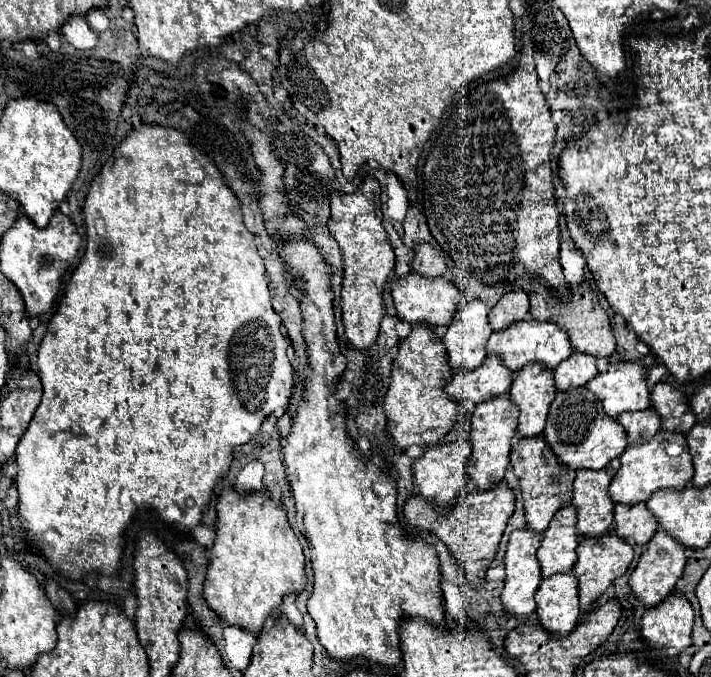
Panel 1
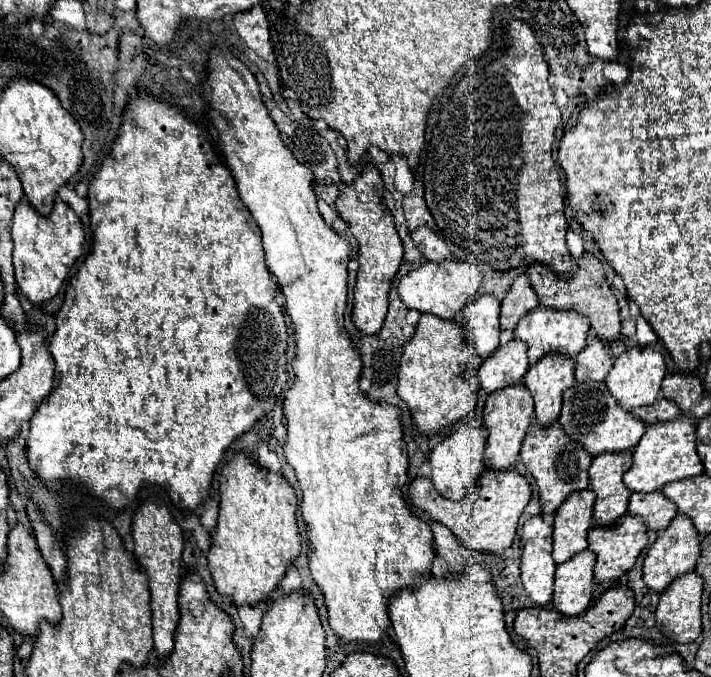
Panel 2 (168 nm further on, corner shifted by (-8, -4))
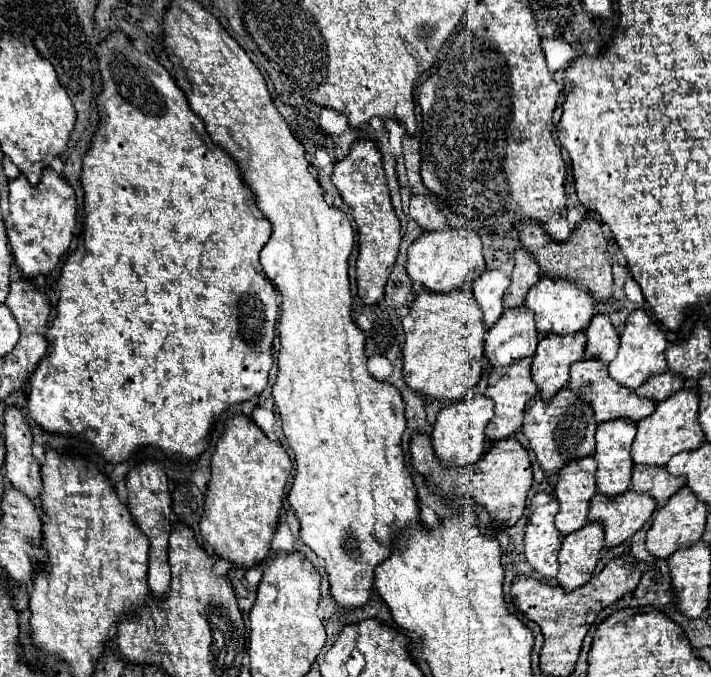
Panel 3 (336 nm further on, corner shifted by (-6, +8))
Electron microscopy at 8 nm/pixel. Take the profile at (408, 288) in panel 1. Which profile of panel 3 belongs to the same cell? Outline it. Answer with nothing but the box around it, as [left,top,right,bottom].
[407,228,485,292]

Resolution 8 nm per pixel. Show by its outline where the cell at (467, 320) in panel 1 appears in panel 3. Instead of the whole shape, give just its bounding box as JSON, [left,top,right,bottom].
[472,270,509,328]

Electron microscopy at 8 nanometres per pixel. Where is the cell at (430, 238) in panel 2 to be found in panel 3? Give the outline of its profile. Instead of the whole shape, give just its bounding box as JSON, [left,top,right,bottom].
[409,194,445,230]

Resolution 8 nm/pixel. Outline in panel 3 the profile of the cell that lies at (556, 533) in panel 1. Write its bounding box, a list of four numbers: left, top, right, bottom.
[555,456,595,534]

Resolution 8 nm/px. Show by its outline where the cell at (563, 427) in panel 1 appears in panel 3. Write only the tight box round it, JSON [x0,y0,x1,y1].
[567,360,655,422]

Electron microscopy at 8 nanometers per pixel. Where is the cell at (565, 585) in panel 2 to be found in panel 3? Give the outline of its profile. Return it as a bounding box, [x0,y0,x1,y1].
[557,522,605,590]

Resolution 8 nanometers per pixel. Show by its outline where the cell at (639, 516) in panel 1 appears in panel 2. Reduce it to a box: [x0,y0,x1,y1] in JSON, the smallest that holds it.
[627,492,677,532]

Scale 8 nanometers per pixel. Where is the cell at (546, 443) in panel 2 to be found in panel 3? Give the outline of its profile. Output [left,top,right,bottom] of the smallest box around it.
[523,388,597,476]

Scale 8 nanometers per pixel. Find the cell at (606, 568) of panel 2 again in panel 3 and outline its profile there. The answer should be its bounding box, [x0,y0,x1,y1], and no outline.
[589,490,655,546]

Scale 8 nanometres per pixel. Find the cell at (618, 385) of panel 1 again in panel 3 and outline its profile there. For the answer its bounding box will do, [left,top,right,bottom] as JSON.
[609,310,667,388]

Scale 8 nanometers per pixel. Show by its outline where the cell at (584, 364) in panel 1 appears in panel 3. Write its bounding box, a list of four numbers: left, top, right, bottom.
[585,314,619,364]

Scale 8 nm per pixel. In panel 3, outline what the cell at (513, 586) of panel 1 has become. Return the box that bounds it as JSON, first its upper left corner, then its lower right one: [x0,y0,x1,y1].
[525,502,563,578]

